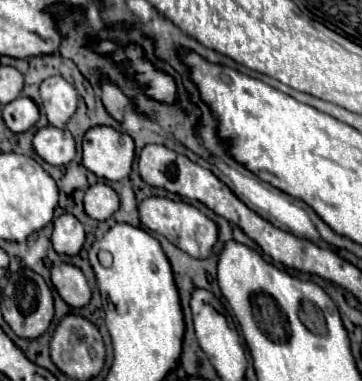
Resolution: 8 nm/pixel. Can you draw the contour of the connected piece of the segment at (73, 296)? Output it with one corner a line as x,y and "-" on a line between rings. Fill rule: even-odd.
54,265
52,267
52,285
56,287
62,301
74,309
82,309
90,303
90,285
84,273
74,265

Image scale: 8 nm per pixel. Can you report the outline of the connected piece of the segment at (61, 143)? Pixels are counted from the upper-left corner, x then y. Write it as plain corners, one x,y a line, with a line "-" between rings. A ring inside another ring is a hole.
44,127
34,135
34,151
50,165
66,165
74,159
74,137
68,129

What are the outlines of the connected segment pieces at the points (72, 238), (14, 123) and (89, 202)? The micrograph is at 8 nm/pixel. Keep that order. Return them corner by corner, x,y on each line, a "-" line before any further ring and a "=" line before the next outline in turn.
62,215
54,221
54,233
52,233
52,245
54,251
60,255
78,255
84,245
84,227
82,223
72,215
=
18,97
16,101
12,101
4,107
4,121
12,133
24,133
24,131
32,129
34,123
38,121
38,117
40,117
38,107
28,97
=
104,183
92,185
84,195
84,209
86,209
88,217
92,217
96,221
110,219
118,211
118,207
120,205
118,205
116,191

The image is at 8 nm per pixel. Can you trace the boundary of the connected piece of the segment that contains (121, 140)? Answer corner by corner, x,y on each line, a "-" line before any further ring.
94,127
84,135
82,163
98,179
120,181
130,175
134,163
134,141
112,127

